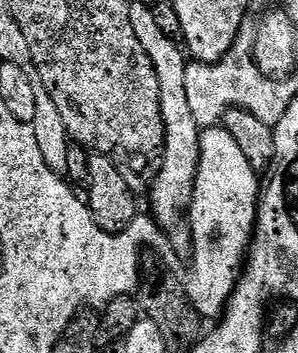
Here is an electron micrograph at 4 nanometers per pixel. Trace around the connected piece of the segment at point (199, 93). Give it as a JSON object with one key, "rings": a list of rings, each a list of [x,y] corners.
{"rings":[[[238,45],[216,64],[201,64],[196,68],[186,69],[187,108],[197,121],[198,127],[208,128],[218,125],[228,110],[246,110],[251,114],[259,114],[263,119],[270,117],[268,110],[261,106],[276,100],[278,83],[274,79],[266,78],[255,68],[248,45],[240,46]]]}

